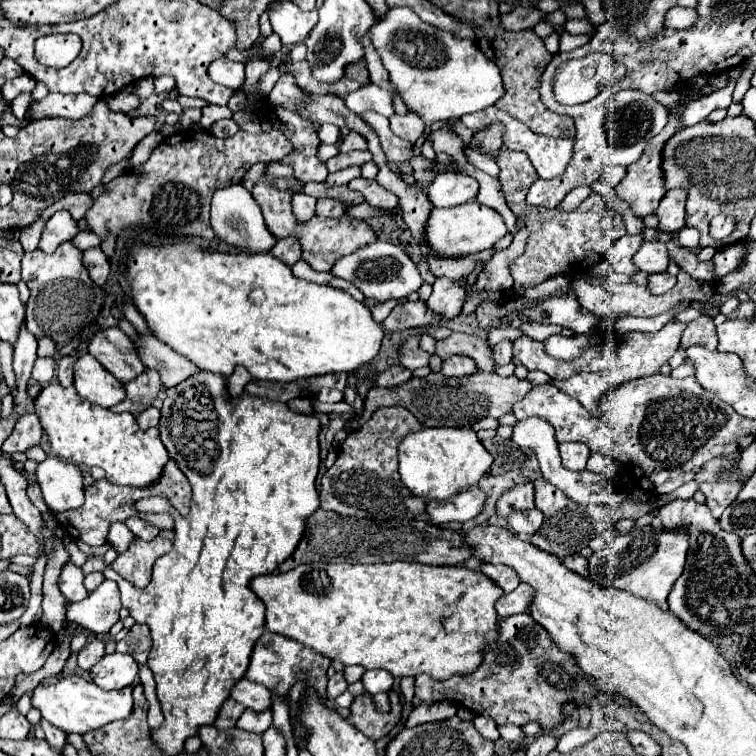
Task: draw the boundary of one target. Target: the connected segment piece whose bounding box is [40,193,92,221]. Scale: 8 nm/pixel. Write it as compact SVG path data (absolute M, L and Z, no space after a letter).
M68 193L62 199L58 199L50 209L40 213L40 219L48 219L52 213L66 209L74 221L84 219L84 211L88 211L88 205L92 205L92 197L88 193Z

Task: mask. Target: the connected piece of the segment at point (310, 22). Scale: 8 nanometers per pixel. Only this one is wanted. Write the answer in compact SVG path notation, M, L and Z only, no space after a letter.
M292 1L274 3L270 9L272 31L280 37L282 45L296 45L308 37L312 27L318 23L318 11L304 13Z

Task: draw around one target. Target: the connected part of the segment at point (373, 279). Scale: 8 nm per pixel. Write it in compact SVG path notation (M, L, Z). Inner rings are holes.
M372 241L372 243L356 249L354 253L340 257L332 265L330 273L334 277L354 283L368 299L374 299L376 303L386 303L390 299L408 297L410 293L418 291L422 285L422 277L420 277L416 265L402 251L402 247L392 245L392 243L384 243L384 241Z

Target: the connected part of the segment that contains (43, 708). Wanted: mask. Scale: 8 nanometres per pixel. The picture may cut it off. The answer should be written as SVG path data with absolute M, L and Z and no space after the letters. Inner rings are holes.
M64 675L56 683L38 685L36 689L30 691L30 699L32 707L36 707L50 725L60 727L68 735L70 733L84 735L88 731L100 729L110 721L126 719L132 713L132 687L124 687L118 691L104 691L80 675Z

